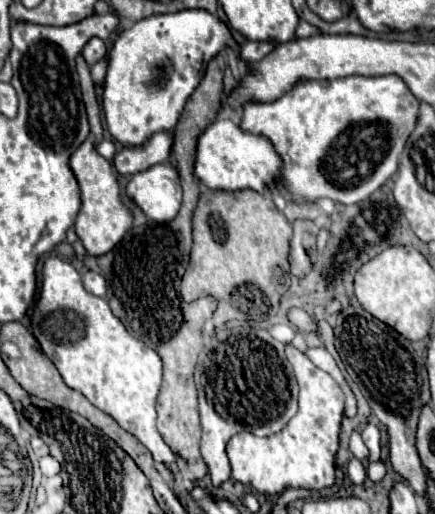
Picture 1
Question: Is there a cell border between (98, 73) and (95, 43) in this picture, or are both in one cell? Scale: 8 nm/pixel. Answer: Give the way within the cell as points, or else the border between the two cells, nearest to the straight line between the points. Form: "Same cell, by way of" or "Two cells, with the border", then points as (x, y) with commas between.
Two cells, with the border (91, 67), (94, 66), (94, 64), (97, 64), (100, 60), (102, 60), (102, 58), (107, 57)

